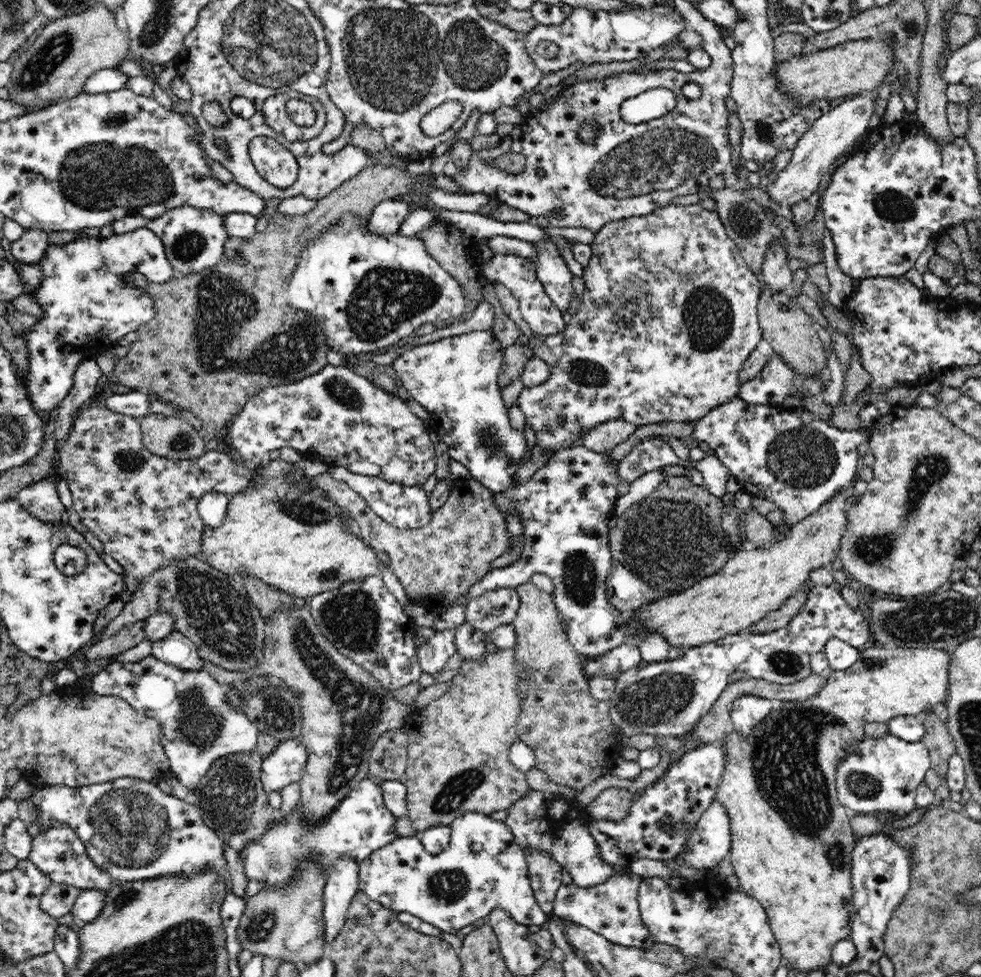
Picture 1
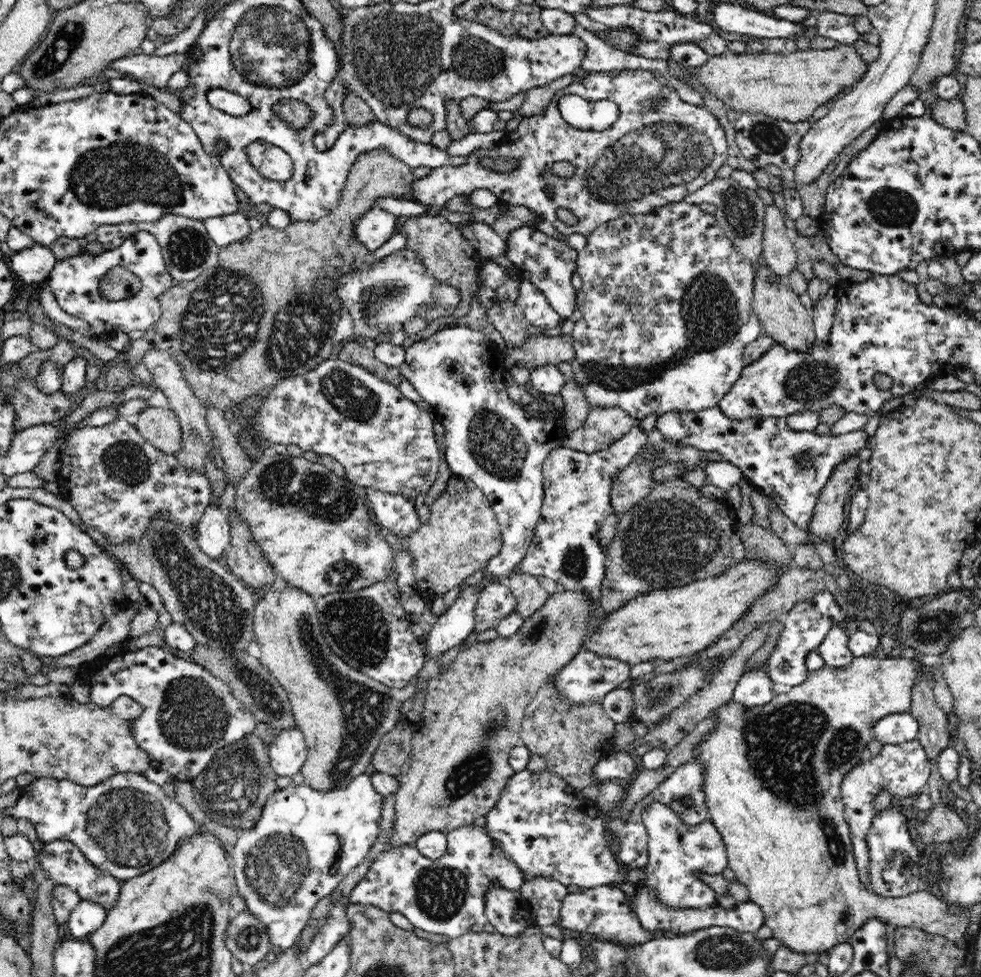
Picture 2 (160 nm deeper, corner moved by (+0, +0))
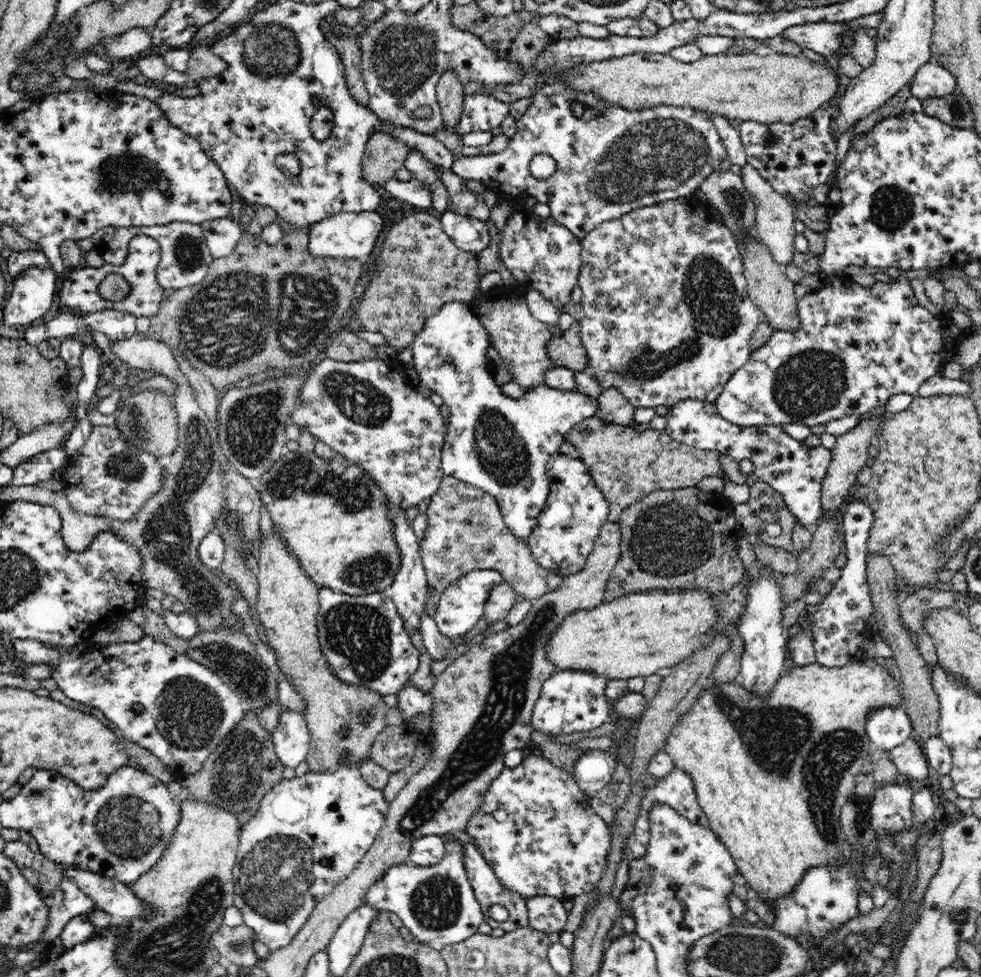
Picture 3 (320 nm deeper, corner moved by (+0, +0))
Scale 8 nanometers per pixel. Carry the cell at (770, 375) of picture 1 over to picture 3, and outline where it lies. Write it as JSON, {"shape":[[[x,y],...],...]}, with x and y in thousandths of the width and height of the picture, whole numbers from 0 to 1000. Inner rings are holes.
{"shape":[[[917,282],[910,290],[893,288],[886,294],[878,293],[861,284],[842,286],[833,297],[815,305],[812,309],[812,322],[815,324],[814,335],[808,339],[790,337],[787,344],[773,358],[767,359],[762,371],[755,375],[740,391],[738,399],[727,411],[735,428],[745,434],[762,437],[770,435],[793,436],[797,434],[820,434],[824,437],[842,435],[846,430],[853,430],[867,425],[883,425],[901,418],[903,411],[912,403],[927,403],[935,406],[941,397],[948,395],[950,387],[960,383],[960,377],[966,371],[967,363],[958,358],[966,358],[966,350],[976,350],[983,345],[982,338],[971,333],[963,322],[954,323],[945,315],[938,313],[933,304],[928,288]]]}

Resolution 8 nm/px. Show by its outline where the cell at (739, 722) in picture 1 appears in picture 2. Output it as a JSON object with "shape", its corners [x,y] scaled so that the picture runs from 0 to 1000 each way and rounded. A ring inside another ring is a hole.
{"shape":[[[780,682],[760,687],[751,698],[747,716],[758,722],[758,725],[777,724],[792,711],[791,700],[783,693]]]}

